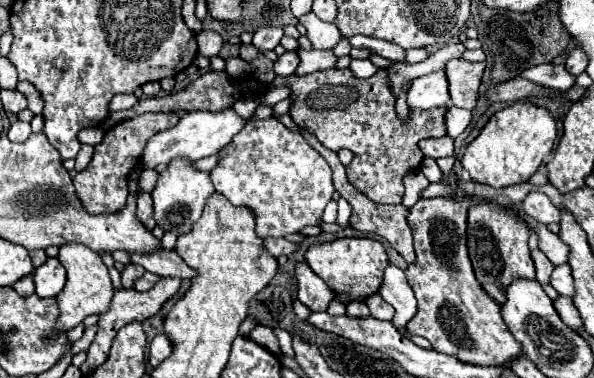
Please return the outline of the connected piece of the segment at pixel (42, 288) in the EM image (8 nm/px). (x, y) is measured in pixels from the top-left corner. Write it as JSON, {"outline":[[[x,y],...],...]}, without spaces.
{"outline":[[[48,259],[42,267],[34,271],[34,285],[36,295],[40,297],[56,297],[66,283],[66,269],[60,265],[60,261]]]}

